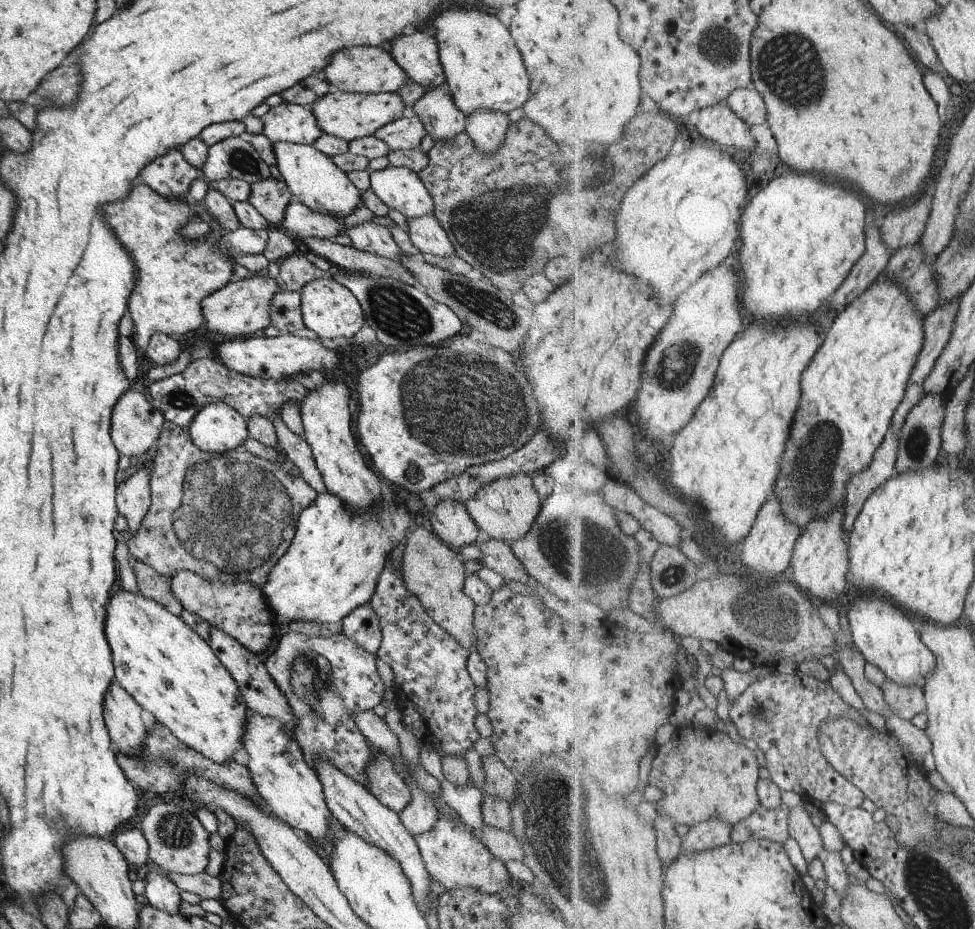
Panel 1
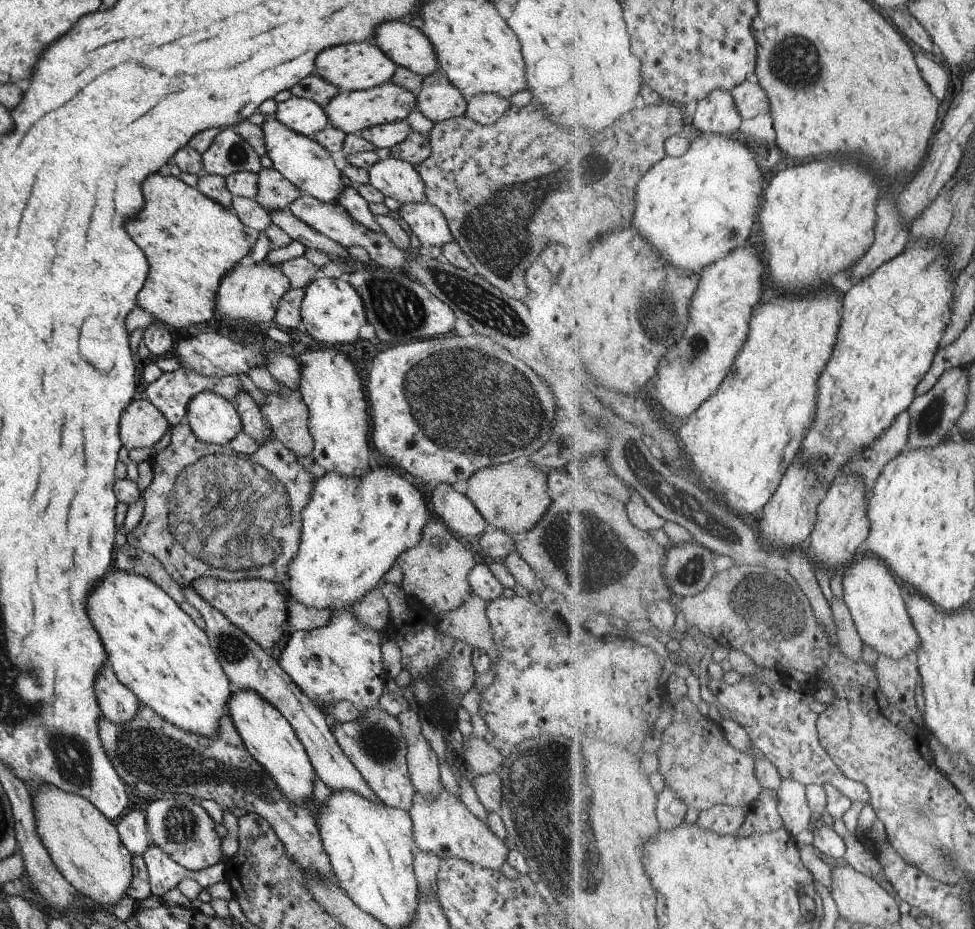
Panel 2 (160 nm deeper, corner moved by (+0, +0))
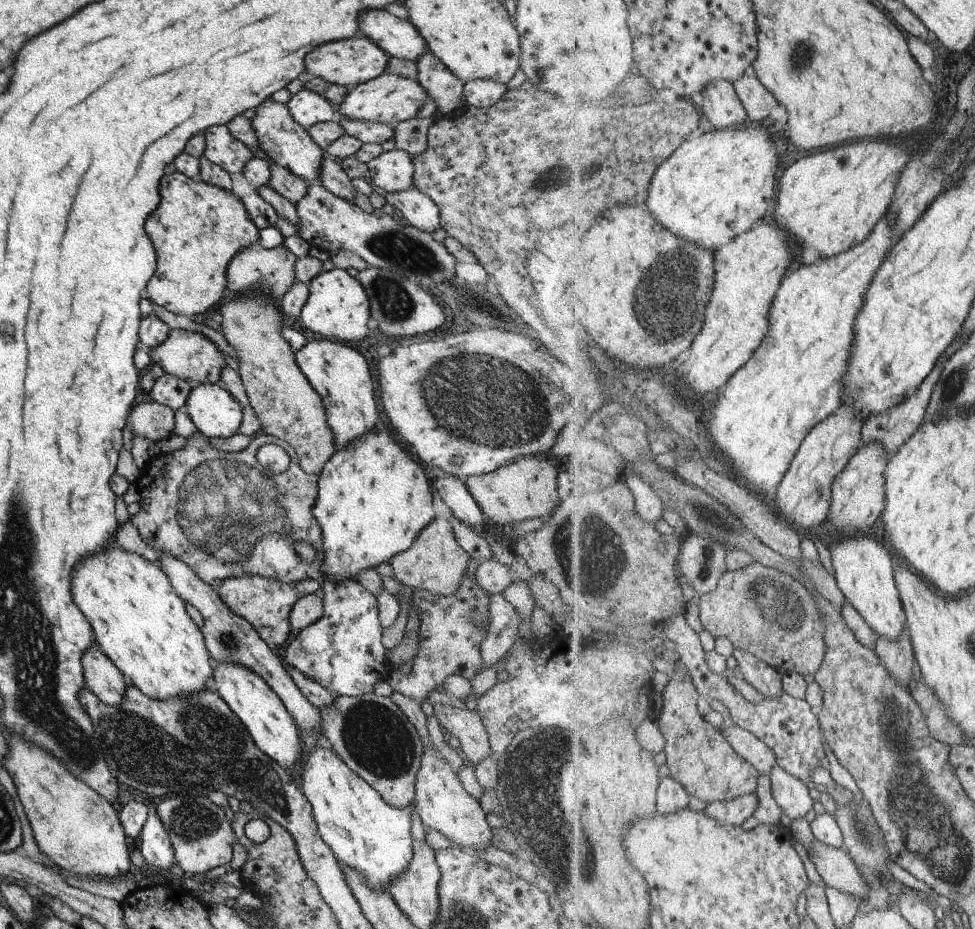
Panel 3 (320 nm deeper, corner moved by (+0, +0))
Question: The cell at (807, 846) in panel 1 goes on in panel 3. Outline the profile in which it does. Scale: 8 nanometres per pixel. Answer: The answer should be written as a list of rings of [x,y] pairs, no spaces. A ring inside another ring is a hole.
[[[781,764],[773,768],[769,775],[772,779],[772,794],[783,813],[792,821],[799,818],[810,818],[813,810],[813,798],[805,781],[790,774]]]

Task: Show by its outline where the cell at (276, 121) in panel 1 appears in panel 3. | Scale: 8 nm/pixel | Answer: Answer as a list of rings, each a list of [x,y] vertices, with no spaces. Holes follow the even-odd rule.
[[[299,90],[290,96],[285,106],[291,120],[306,131],[317,123],[332,121],[336,117],[336,111],[329,102],[311,90]]]

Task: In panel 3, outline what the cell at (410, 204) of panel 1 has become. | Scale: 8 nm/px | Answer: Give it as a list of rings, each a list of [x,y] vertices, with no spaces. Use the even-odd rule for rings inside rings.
[[[403,150],[381,152],[366,164],[369,178],[379,190],[387,194],[403,192],[413,188],[413,166]]]

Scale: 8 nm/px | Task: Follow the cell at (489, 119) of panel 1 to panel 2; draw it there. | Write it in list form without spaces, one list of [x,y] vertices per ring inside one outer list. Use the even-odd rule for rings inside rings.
[[[477,93],[466,101],[464,116],[482,125],[493,125],[509,106],[509,100],[498,94]]]

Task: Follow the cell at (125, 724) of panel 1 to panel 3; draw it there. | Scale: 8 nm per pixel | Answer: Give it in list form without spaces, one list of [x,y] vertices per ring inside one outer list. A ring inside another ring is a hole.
[[[93,644],[81,658],[84,687],[107,706],[117,706],[124,697],[127,680]]]

